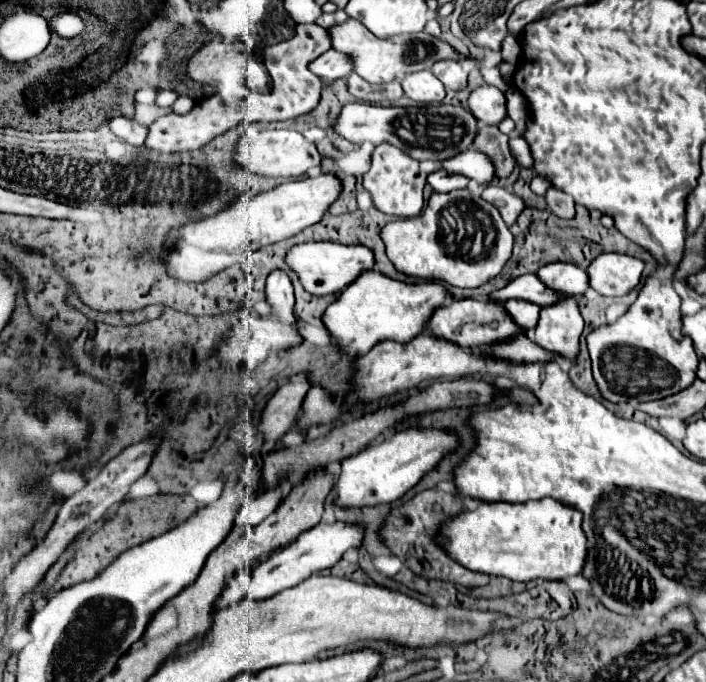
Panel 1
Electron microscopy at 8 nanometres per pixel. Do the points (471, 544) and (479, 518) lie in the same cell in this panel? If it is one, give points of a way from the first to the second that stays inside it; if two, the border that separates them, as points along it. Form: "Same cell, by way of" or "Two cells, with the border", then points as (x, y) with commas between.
Same cell, by way of (464, 529)

